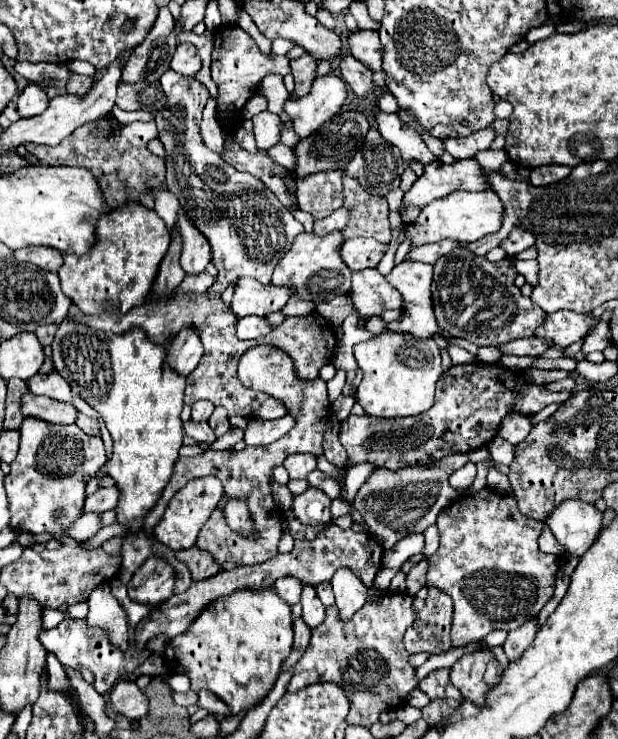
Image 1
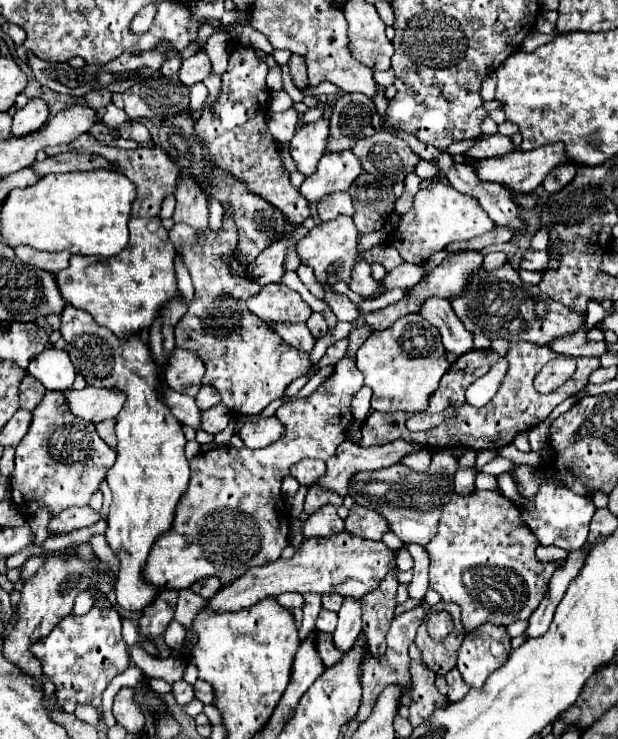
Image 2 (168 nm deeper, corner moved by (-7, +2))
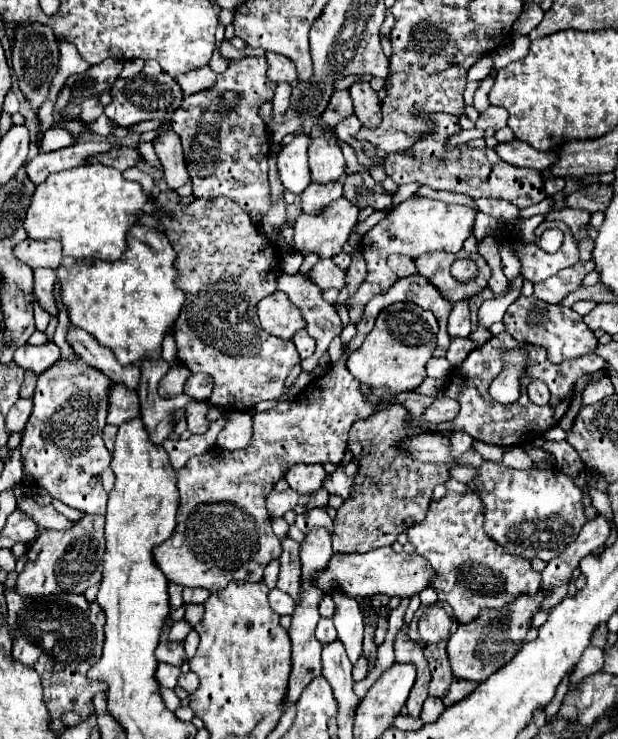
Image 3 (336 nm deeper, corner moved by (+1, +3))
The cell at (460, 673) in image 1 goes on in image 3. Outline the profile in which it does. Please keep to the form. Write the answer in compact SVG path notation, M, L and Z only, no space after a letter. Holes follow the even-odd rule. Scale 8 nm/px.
M538 591L534 597L522 595L514 603L504 605L500 611L482 611L472 623L458 625L458 631L448 639L448 659L452 673L466 681L484 681L506 665L522 645L522 639L530 627L532 615L538 611L544 593Z

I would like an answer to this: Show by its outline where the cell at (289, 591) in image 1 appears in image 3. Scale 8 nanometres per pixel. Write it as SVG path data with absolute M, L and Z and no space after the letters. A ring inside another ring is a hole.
M272 589L268 595L268 601L278 615L292 615L294 613L296 605L294 605L292 597L288 597L288 593L284 593L280 589Z

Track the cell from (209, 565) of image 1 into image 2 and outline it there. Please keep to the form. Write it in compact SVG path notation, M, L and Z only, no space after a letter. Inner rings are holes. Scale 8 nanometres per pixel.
M204 578L204 580L200 580L200 582L196 582L196 584L192 586L192 592L196 592L198 596L202 596L204 600L208 600L208 598L212 598L212 594L216 594L220 588L222 588L222 584L220 584L218 578Z

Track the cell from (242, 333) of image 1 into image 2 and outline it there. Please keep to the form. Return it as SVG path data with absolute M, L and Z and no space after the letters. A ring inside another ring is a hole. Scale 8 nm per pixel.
M284 324L284 326L272 326L272 328L274 328L290 346L294 346L294 348L298 348L298 350L312 352L312 348L314 348L314 344L316 344L316 340L314 340L314 336L310 334L310 330L308 330L306 324L292 324L292 326Z

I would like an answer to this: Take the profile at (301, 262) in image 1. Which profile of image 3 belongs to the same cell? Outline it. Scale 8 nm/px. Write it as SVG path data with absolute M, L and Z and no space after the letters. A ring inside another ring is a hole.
M344 197L328 205L322 215L300 215L294 223L294 249L330 259L342 251L356 221L358 207Z

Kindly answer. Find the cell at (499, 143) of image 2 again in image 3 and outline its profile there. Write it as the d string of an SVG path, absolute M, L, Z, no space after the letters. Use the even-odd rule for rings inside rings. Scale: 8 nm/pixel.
M508 141L508 143L498 143L494 147L496 155L502 157L502 161L516 165L516 167L532 167L536 171L544 171L546 167L550 167L556 161L556 153L554 151L536 151L532 145L524 143L524 141Z

